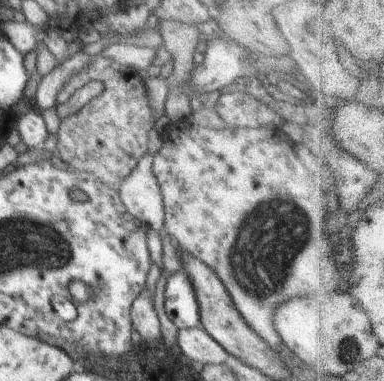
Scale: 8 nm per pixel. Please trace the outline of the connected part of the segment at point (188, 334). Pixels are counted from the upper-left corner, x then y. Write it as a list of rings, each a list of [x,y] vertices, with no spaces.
[[[202,326],[179,330],[177,345],[194,362],[221,365],[231,361],[229,352]]]

